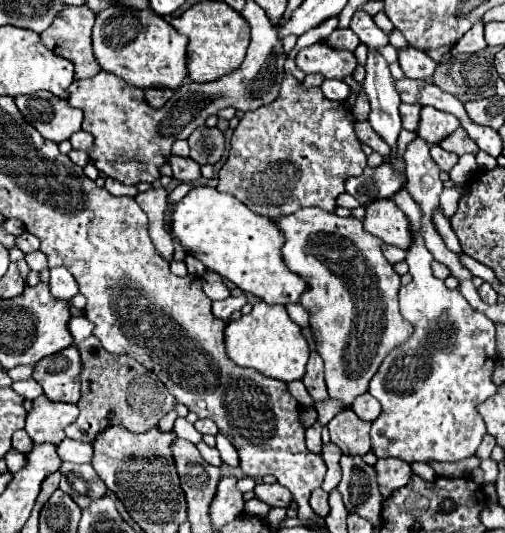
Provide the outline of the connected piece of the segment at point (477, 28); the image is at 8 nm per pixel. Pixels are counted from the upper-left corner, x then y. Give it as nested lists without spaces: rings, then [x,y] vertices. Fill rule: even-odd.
[[[476,23],[454,47],[454,55],[456,53],[476,53],[480,49],[484,49],[488,43],[484,39],[484,23]]]

